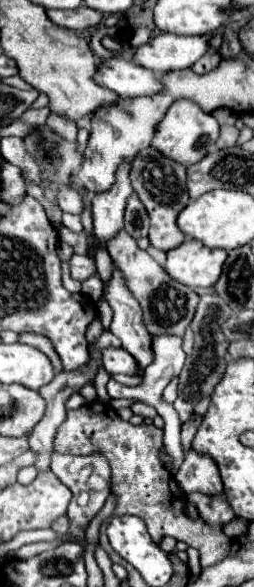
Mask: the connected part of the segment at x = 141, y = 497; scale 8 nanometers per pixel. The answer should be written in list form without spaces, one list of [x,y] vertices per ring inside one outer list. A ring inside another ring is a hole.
[[[92,401],[80,409],[68,411],[66,421],[58,427],[54,439],[54,451],[70,455],[92,455],[102,453],[112,469],[112,493],[116,495],[116,509],[112,515],[138,515],[148,525],[152,541],[160,541],[164,535],[186,541],[190,547],[200,551],[202,567],[214,565],[226,557],[230,551],[230,539],[220,527],[208,525],[204,519],[188,517],[186,513],[186,493],[174,481],[172,473],[160,461],[162,453],[162,429],[154,425],[132,425],[116,415],[110,403]]]

